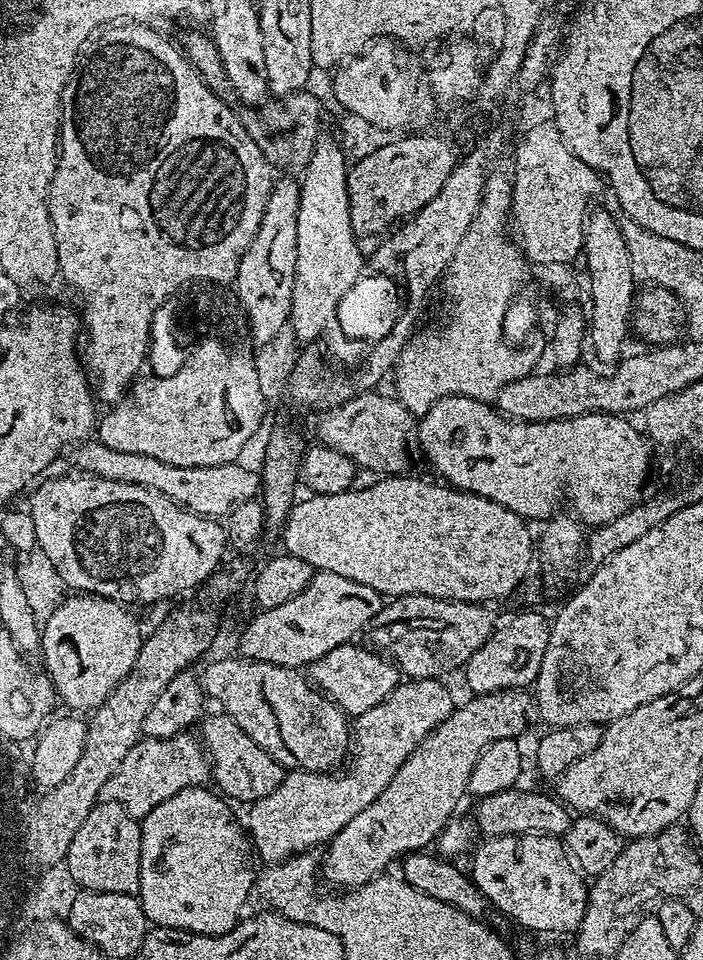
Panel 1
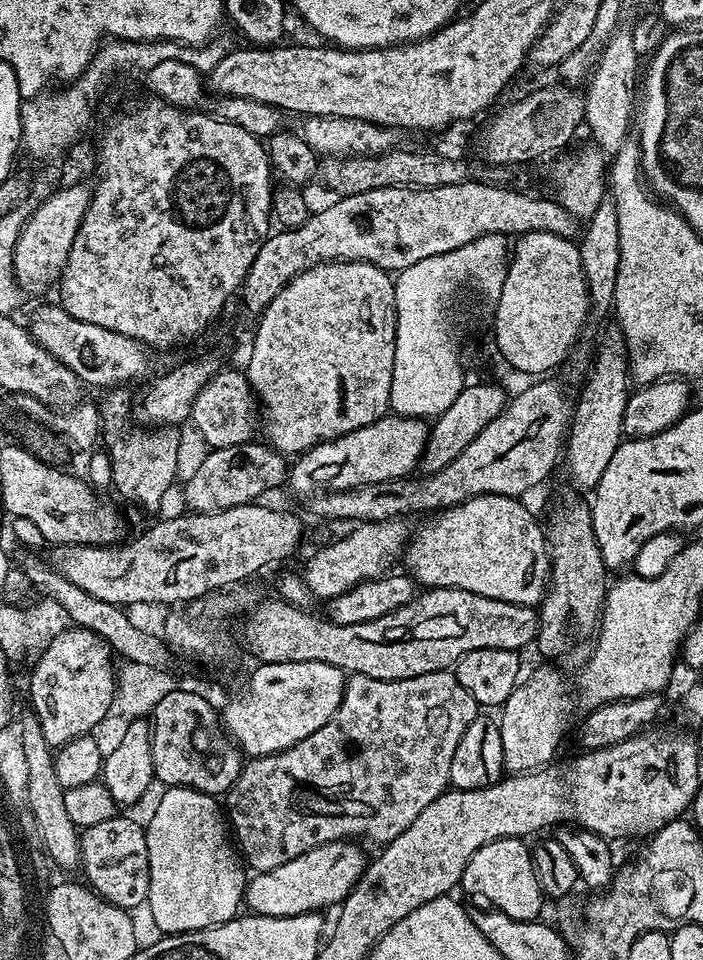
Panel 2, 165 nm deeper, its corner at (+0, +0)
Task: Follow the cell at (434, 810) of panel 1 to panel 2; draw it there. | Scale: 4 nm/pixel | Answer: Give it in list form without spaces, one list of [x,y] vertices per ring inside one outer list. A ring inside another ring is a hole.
[[[327,840],[324,844],[316,844],[307,848],[302,854],[290,856],[282,866],[274,866],[274,870],[257,872],[247,881],[247,888],[244,890],[243,903],[249,913],[257,916],[273,916],[274,918],[286,918],[297,916],[307,912],[320,912],[324,908],[335,909],[344,903],[350,894],[350,890],[360,881],[360,875],[368,867],[369,857],[364,857],[364,852],[359,848],[359,843],[347,840]]]

